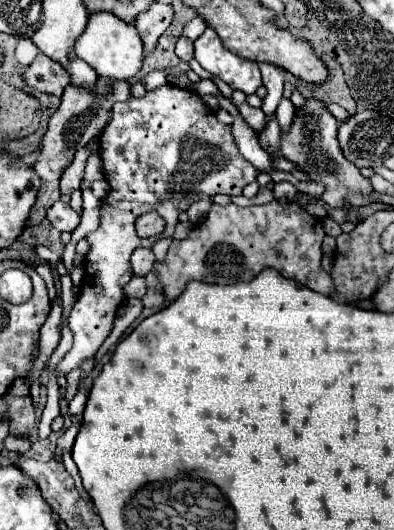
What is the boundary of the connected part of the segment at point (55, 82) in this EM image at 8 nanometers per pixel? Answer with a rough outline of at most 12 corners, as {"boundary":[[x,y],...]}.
{"boundary":[[39,54],[23,80],[53,96],[69,86],[69,72]]}

